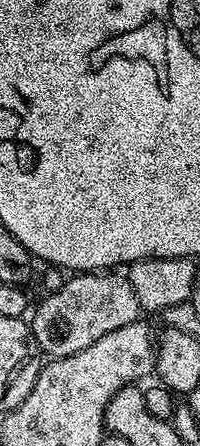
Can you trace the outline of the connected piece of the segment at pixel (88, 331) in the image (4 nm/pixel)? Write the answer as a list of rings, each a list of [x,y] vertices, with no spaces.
[[[77,272],[66,277],[58,290],[44,296],[32,311],[31,325],[42,355],[50,359],[83,352],[101,336],[138,321],[143,314],[133,287],[121,272]]]

